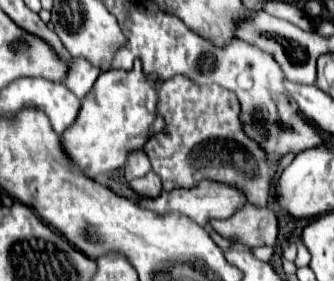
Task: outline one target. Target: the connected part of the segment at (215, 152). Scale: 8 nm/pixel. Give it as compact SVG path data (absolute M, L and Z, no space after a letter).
M185 76L163 82L157 94L159 114L165 120L165 128L153 134L143 148L153 170L161 176L163 190L193 188L195 182L213 178L213 182L241 186L249 202L255 206L267 206L269 188L279 164L265 160L265 150L241 130L241 106L237 96L221 86L197 86Z

